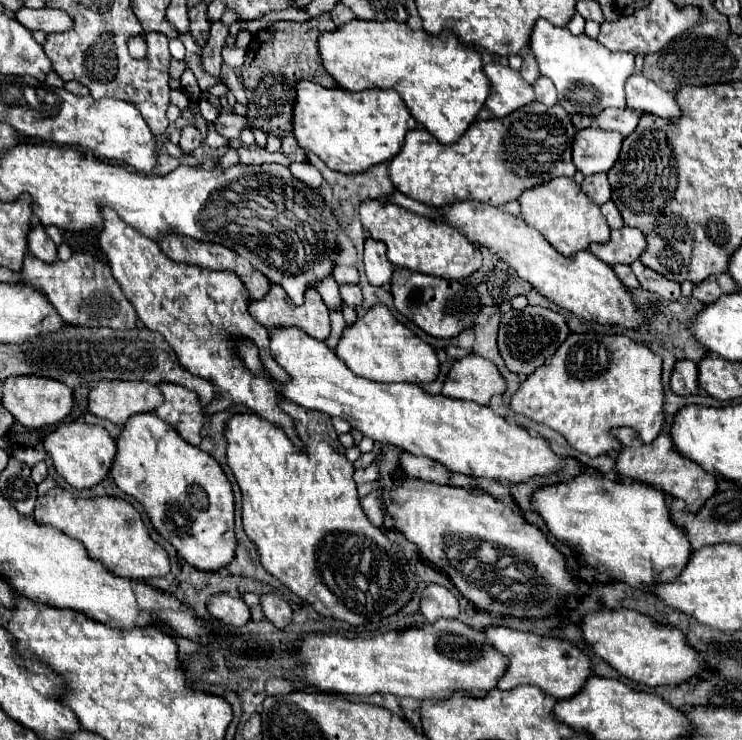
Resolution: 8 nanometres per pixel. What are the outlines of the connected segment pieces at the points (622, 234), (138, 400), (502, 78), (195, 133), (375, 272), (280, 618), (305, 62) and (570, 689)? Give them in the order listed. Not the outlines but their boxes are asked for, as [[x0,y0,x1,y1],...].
[[589,226,647,266],[89,380,163,426],[485,64,535,118],[179,124,203,152],[365,238,393,286],[261,594,293,630],[215,14,337,140],[487,628,593,698]]

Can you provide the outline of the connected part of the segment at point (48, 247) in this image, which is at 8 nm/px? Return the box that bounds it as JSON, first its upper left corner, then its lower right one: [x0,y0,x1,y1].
[29,226,57,262]

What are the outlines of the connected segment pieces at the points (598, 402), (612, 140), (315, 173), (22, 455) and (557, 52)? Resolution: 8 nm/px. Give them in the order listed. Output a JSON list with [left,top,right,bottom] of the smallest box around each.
[[511,334,665,456],[573,126,623,176],[289,162,323,188],[13,448,47,466],[531,20,635,116]]

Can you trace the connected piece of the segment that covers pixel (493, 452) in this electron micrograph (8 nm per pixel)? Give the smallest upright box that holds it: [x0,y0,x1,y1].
[271,328,565,484]

